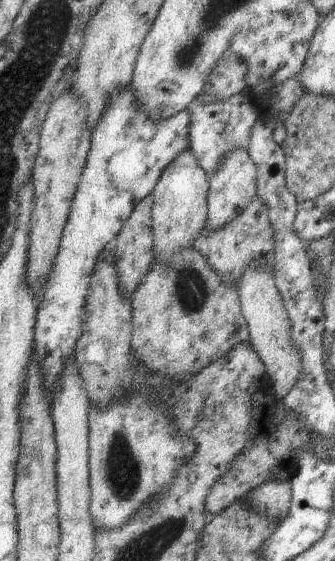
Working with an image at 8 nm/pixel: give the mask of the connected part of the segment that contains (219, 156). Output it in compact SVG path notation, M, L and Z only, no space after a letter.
M248 88L241 94L222 101L207 104L202 98L196 98L188 110L193 115L190 124L190 149L210 178L218 173L225 158L235 149L247 150L250 147L253 127L257 125L260 115L254 106L253 89Z

